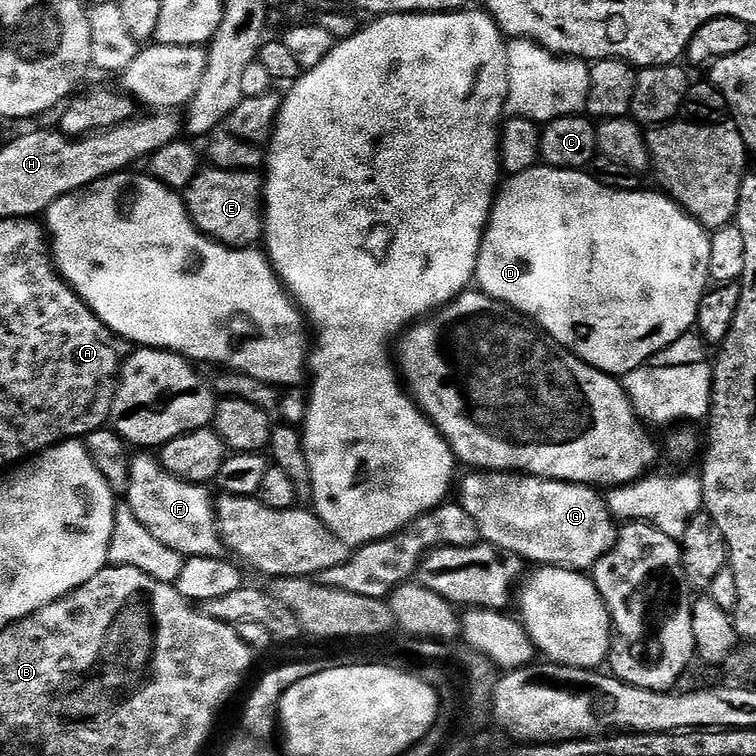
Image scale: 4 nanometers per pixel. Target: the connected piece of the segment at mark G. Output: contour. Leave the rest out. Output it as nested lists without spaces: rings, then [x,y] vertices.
[[[472,470],[458,484],[458,502],[474,518],[483,543],[493,544],[504,552],[513,552],[525,562],[536,566],[571,568],[573,572],[587,573],[616,544],[617,521],[608,508],[607,499],[599,496],[595,487],[586,484],[568,484],[564,480],[547,480],[541,476],[526,476],[518,472],[489,472]]]

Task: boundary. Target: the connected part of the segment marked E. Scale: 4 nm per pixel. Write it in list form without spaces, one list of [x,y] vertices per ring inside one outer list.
[[[215,166],[201,167],[182,192],[188,217],[201,234],[223,244],[225,248],[256,248],[264,238],[264,182],[265,177],[256,170],[239,172]]]

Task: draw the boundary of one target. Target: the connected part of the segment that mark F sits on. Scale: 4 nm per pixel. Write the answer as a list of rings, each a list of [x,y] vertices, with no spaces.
[[[136,454],[128,465],[126,503],[134,512],[134,517],[162,545],[168,546],[183,558],[189,556],[223,557],[226,549],[220,541],[220,531],[216,525],[214,496],[202,484],[191,484],[174,478],[160,465],[152,454]]]

